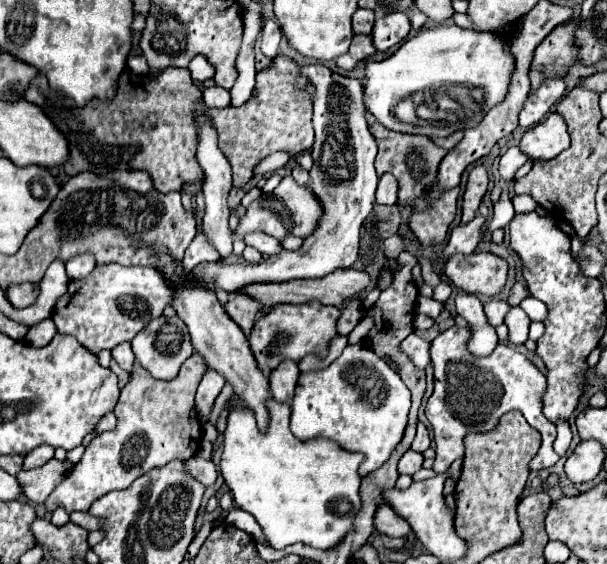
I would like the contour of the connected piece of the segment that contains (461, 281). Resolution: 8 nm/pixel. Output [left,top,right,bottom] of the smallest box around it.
[444,252,508,296]

